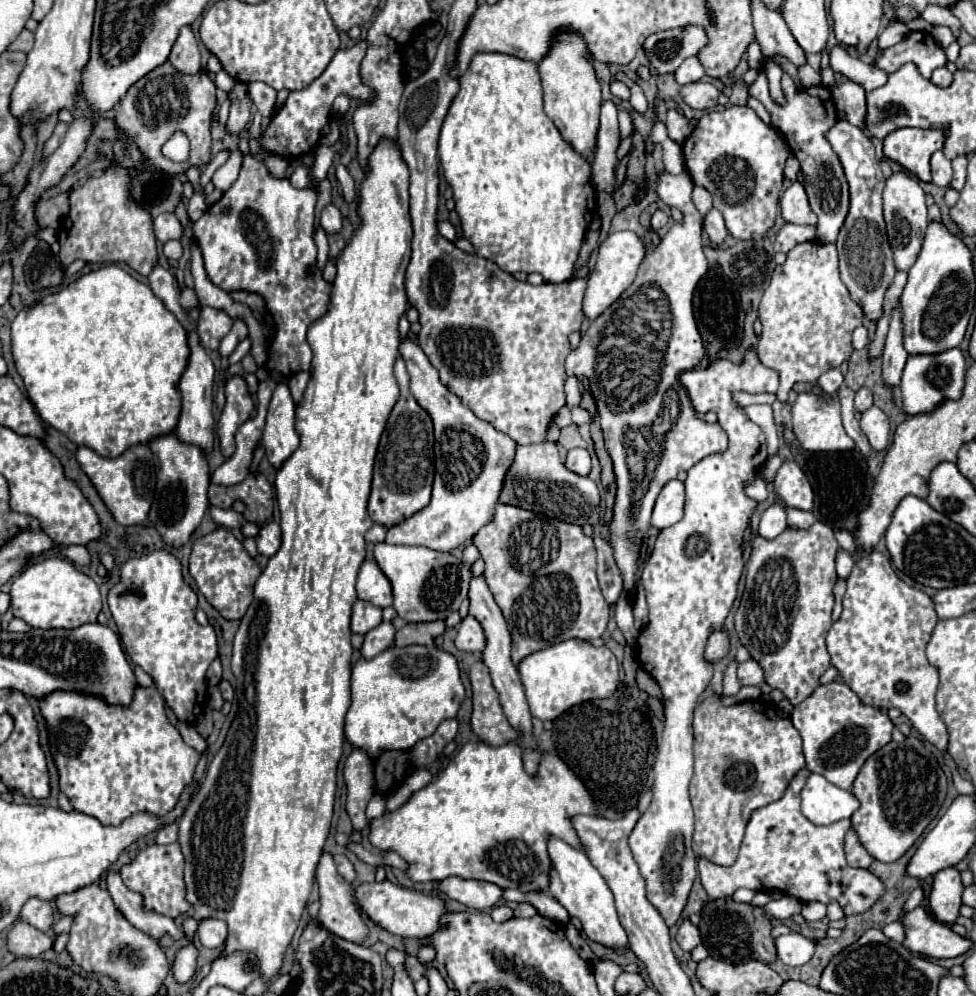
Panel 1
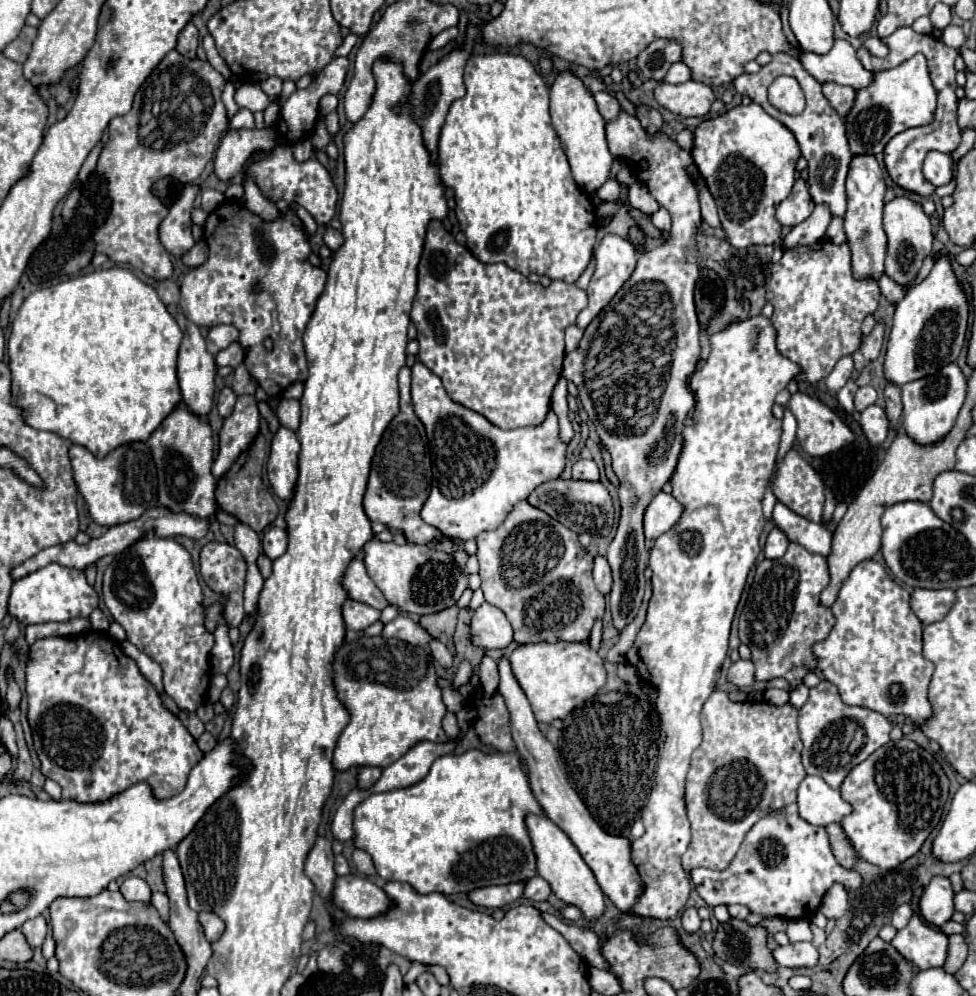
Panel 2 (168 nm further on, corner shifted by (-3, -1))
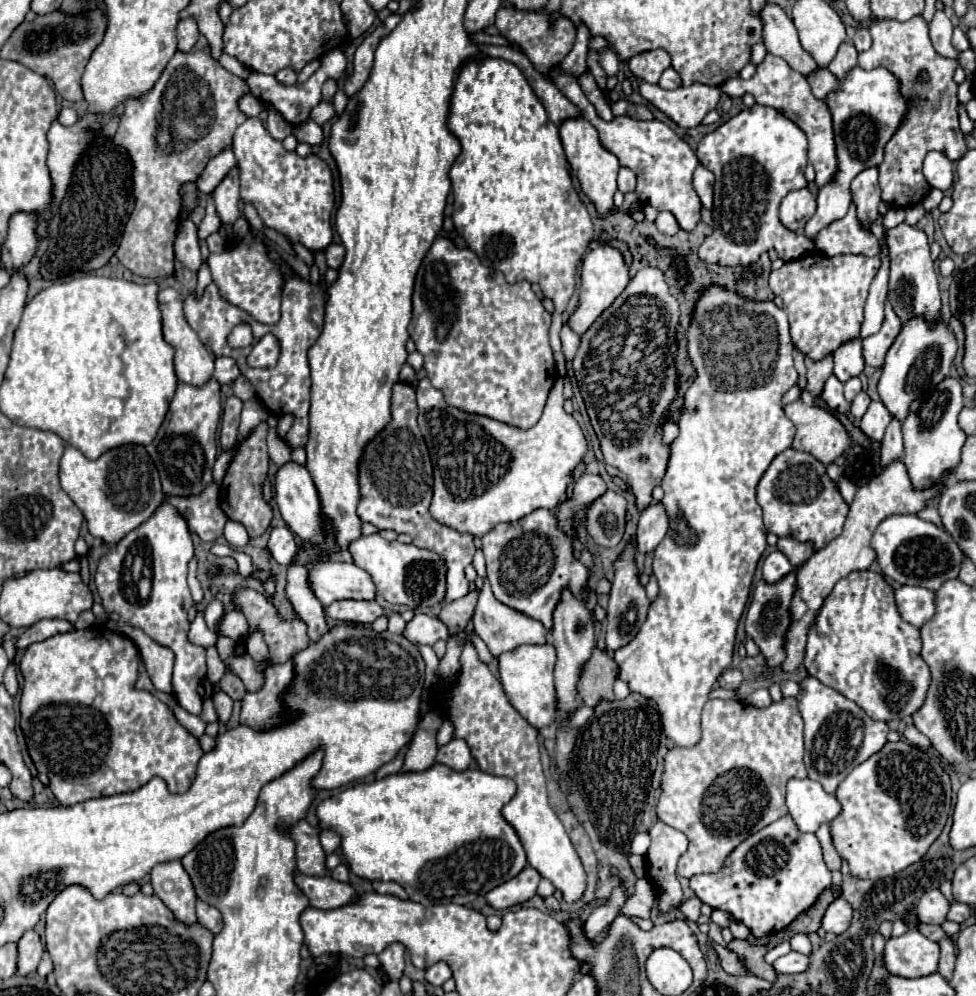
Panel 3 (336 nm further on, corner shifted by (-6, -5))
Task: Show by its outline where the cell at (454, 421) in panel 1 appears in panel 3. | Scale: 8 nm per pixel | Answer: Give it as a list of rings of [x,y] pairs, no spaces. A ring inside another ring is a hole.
[[[421,378],[417,386],[417,406],[419,406],[419,428],[429,446],[429,454],[435,468],[435,484],[433,484],[433,502],[431,512],[433,518],[449,528],[459,532],[467,532],[471,536],[483,536],[499,522],[515,522],[537,508],[553,510],[563,494],[567,492],[569,482],[573,480],[573,470],[587,454],[587,438],[579,422],[563,410],[563,378],[557,378],[547,404],[543,408],[543,416],[533,428],[521,430],[517,426],[509,426],[479,414],[465,414],[443,400],[443,394],[435,390],[429,378]]]

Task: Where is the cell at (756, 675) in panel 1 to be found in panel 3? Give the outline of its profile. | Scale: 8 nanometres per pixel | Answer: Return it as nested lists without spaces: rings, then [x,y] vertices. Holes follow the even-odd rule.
[[[729,668],[729,670],[725,670],[721,676],[719,676],[719,686],[721,688],[727,688],[727,690],[735,690],[739,684],[741,684],[741,680],[743,680],[743,674],[741,674],[741,670],[737,670],[737,668]]]

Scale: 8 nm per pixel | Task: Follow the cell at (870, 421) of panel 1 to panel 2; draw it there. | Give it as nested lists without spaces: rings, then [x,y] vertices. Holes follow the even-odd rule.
[[[872,404],[862,412],[860,426],[862,426],[870,444],[882,444],[886,440],[890,424],[888,424],[884,408],[880,408],[878,404]]]

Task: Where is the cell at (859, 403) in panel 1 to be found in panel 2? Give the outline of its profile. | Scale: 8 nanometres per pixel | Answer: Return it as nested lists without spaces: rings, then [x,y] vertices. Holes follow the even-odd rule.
[[[862,386],[862,388],[856,392],[856,396],[854,396],[856,410],[858,410],[858,412],[862,412],[862,410],[864,410],[864,408],[868,408],[870,404],[874,404],[874,402],[876,402],[876,398],[878,398],[878,394],[876,394],[876,390],[874,390],[872,386]]]

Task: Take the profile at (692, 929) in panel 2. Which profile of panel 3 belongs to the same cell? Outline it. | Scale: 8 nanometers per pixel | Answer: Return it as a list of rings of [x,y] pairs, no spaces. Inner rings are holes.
[[[693,896],[693,898],[689,898],[689,900],[683,900],[683,904],[679,906],[679,910],[687,916],[687,920],[691,920],[691,922],[695,922],[697,918],[699,918],[699,908],[701,908],[701,900],[697,898],[697,896]]]

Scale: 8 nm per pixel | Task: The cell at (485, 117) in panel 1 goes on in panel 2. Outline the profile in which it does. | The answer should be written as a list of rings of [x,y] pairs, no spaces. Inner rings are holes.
[[[498,52],[498,54],[474,54],[470,56],[466,70],[464,70],[464,84],[466,84],[466,96],[456,100],[450,106],[450,112],[446,116],[446,124],[440,132],[440,142],[438,142],[438,168],[440,168],[440,178],[446,186],[454,190],[454,200],[456,200],[456,216],[460,222],[460,228],[466,236],[466,246],[470,252],[480,260],[480,262],[504,262],[512,270],[520,274],[530,274],[538,272],[548,276],[550,280],[564,280],[564,282],[576,282],[582,270],[588,266],[588,260],[592,256],[594,244],[596,244],[596,210],[594,204],[590,202],[588,194],[576,184],[568,158],[564,154],[564,148],[558,140],[556,130],[552,128],[550,114],[548,114],[548,86],[544,84],[540,72],[524,58],[518,54],[508,54],[508,52]]]

